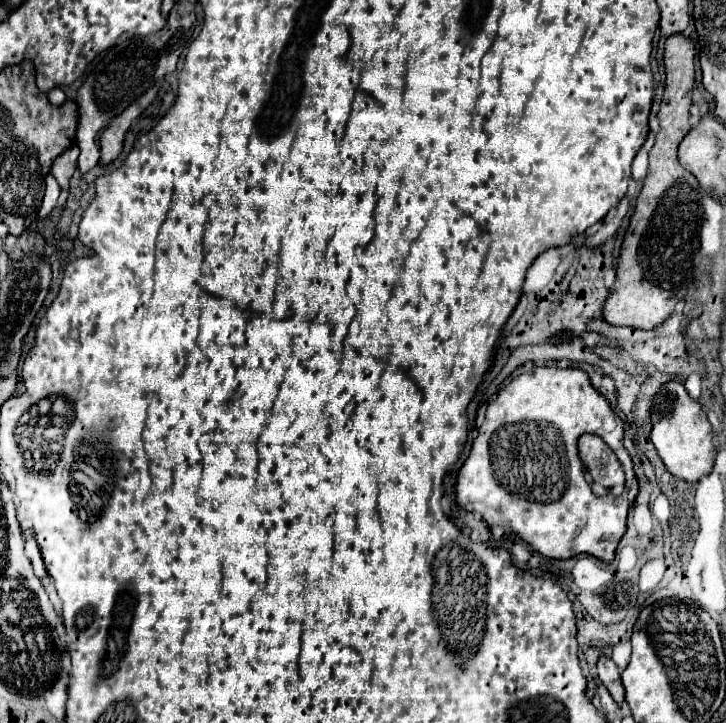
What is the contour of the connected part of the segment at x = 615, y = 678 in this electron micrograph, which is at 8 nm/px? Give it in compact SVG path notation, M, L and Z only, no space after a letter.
M602 655L598 659L598 677L600 681L606 685L606 689L610 691L610 695L614 697L614 701L620 705L624 701L624 685L620 681L620 671L614 665L614 661L606 655Z

